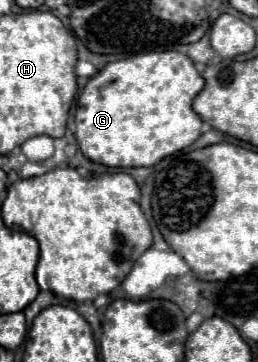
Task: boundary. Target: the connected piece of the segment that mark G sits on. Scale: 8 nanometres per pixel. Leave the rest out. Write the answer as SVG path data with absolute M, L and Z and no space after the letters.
M169 50L169 52L141 52L126 58L109 62L99 70L83 88L77 98L75 110L75 138L83 156L93 162L111 168L131 168L131 166L155 166L165 156L171 156L187 146L191 146L201 136L203 120L193 112L191 102L203 90L205 80L195 70L189 56Z

